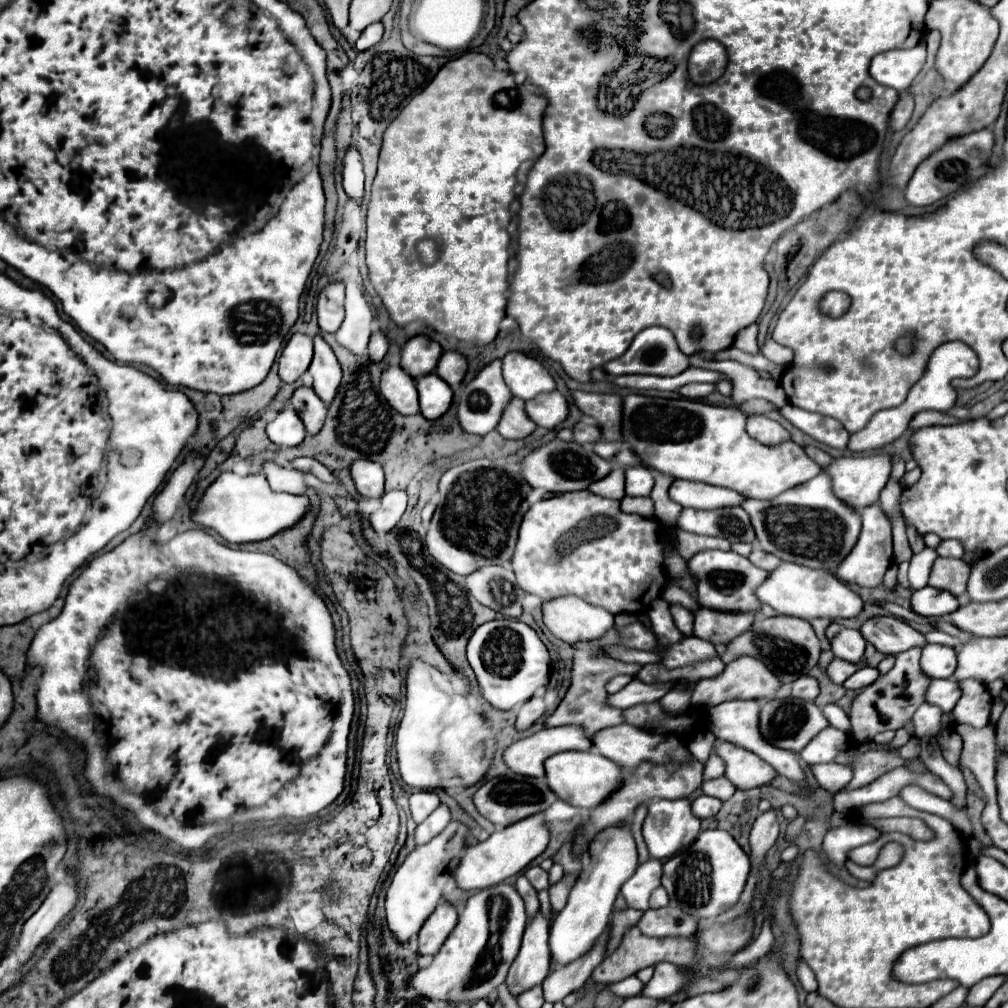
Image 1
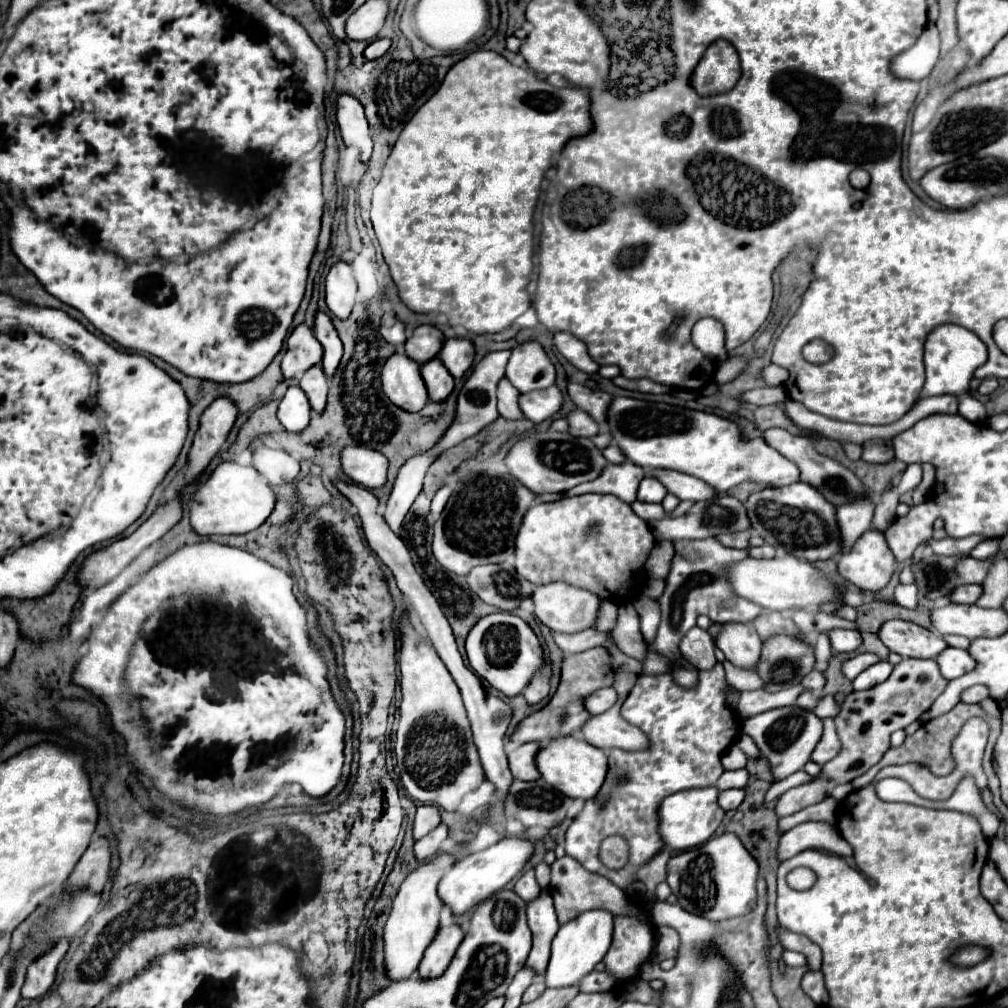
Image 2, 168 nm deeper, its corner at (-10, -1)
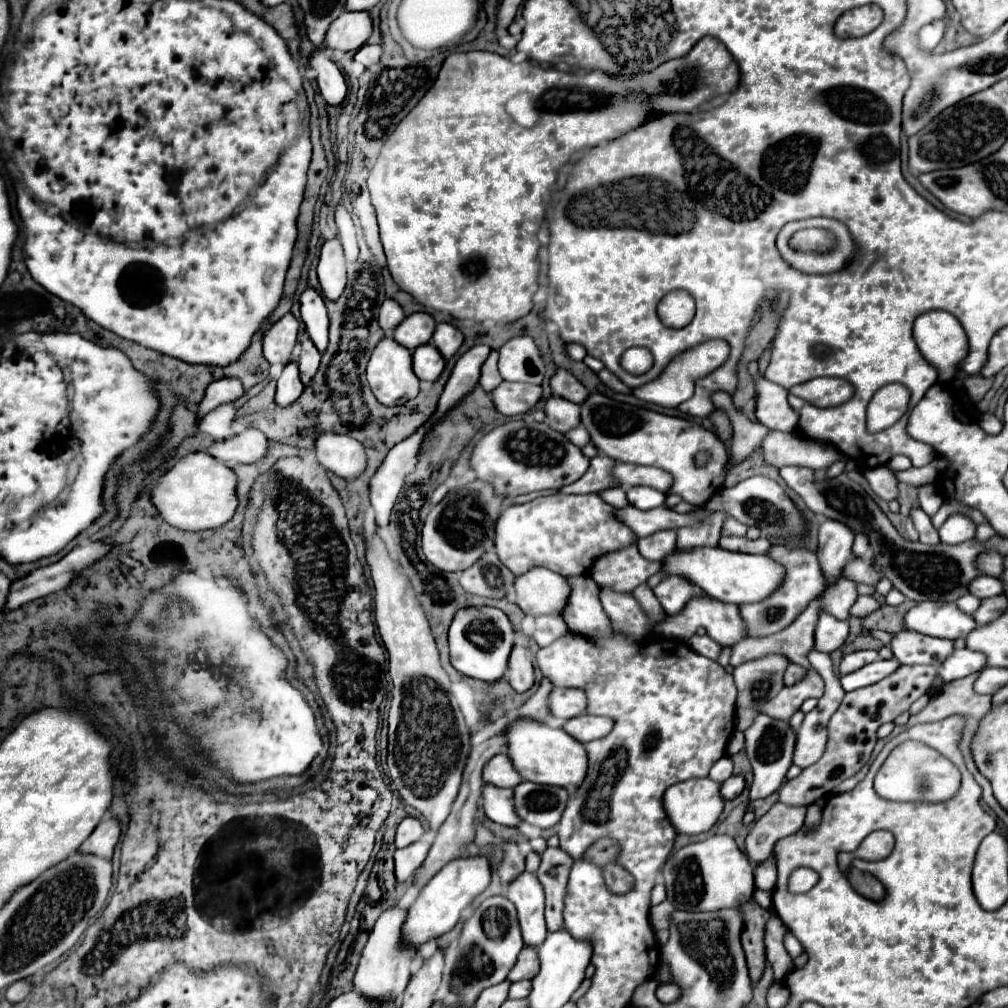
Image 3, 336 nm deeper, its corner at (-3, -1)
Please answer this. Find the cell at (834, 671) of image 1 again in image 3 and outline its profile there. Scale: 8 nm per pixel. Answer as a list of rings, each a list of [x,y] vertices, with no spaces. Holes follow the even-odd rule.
[[[855,651],[855,653],[849,653],[849,655],[845,655],[843,657],[843,661],[841,661],[841,675],[845,675],[845,673],[853,673],[853,671],[857,671],[859,667],[863,667],[863,665],[869,665],[869,663],[873,663],[873,661],[877,661],[879,659],[879,653],[877,651]]]

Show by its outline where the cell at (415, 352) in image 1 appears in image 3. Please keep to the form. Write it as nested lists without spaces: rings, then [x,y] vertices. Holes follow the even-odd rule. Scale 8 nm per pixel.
[[[419,311],[419,313],[407,315],[395,327],[393,337],[395,337],[395,341],[399,341],[401,345],[405,345],[407,349],[413,351],[415,347],[429,343],[433,337],[433,331],[435,331],[435,319],[429,313]]]

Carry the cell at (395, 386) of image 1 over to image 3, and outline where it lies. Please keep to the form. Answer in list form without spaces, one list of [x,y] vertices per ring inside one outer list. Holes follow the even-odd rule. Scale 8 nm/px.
[[[383,337],[373,349],[371,359],[367,363],[367,381],[373,395],[383,405],[403,405],[419,393],[419,379],[411,367],[411,351],[399,345],[393,337]]]

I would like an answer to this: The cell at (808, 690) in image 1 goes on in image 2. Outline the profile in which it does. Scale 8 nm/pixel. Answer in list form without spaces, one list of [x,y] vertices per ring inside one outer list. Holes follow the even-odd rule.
[[[814,671],[814,673],[808,673],[808,677],[802,681],[802,685],[808,689],[808,691],[814,691],[814,693],[820,693],[826,685],[826,679],[820,671]]]

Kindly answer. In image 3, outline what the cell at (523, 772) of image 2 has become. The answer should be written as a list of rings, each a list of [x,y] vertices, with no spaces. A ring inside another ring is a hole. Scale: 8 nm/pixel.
[[[499,753],[483,767],[483,783],[513,789],[521,783],[521,777],[519,773],[515,773],[515,769],[511,769],[511,761],[507,761],[507,755]]]

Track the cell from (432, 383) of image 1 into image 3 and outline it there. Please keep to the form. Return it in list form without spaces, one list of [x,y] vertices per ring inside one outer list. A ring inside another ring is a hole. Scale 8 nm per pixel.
[[[419,345],[419,349],[413,351],[413,371],[423,381],[437,381],[445,365],[445,359],[437,351],[435,345]]]

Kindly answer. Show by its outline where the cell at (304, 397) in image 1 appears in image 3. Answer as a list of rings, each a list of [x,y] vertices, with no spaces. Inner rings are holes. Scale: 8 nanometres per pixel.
[[[303,339],[301,341],[301,359],[299,359],[299,371],[301,371],[301,381],[307,385],[311,381],[311,377],[317,373],[321,363],[321,353],[319,349],[313,345],[311,339]]]

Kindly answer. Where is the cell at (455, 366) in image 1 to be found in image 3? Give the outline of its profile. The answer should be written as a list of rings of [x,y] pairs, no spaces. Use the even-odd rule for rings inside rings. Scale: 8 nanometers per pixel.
[[[439,323],[433,333],[433,343],[443,357],[451,357],[463,343],[463,335],[451,323]]]

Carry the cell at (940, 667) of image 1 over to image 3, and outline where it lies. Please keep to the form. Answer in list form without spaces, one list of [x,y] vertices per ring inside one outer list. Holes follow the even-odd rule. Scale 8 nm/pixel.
[[[957,649],[951,657],[947,657],[947,661],[943,661],[943,665],[939,665],[939,677],[947,683],[947,681],[955,681],[961,677],[967,677],[971,673],[977,673],[985,667],[987,657],[979,651],[971,651],[971,649]]]

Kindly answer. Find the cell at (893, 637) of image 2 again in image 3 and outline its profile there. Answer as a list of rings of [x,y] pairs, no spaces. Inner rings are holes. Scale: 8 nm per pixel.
[[[907,629],[895,633],[889,647],[901,665],[937,665],[953,653],[951,639],[937,639]]]

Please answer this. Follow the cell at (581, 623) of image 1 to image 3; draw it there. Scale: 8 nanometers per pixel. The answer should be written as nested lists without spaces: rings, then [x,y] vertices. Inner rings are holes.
[[[531,567],[527,573],[515,577],[517,605],[527,615],[559,615],[567,603],[567,581],[549,569]]]

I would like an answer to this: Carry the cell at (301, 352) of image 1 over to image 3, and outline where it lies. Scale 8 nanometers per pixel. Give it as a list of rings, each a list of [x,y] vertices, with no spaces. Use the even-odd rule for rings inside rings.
[[[287,313],[277,323],[273,323],[263,335],[263,355],[269,363],[289,363],[293,347],[297,343],[299,323]]]

